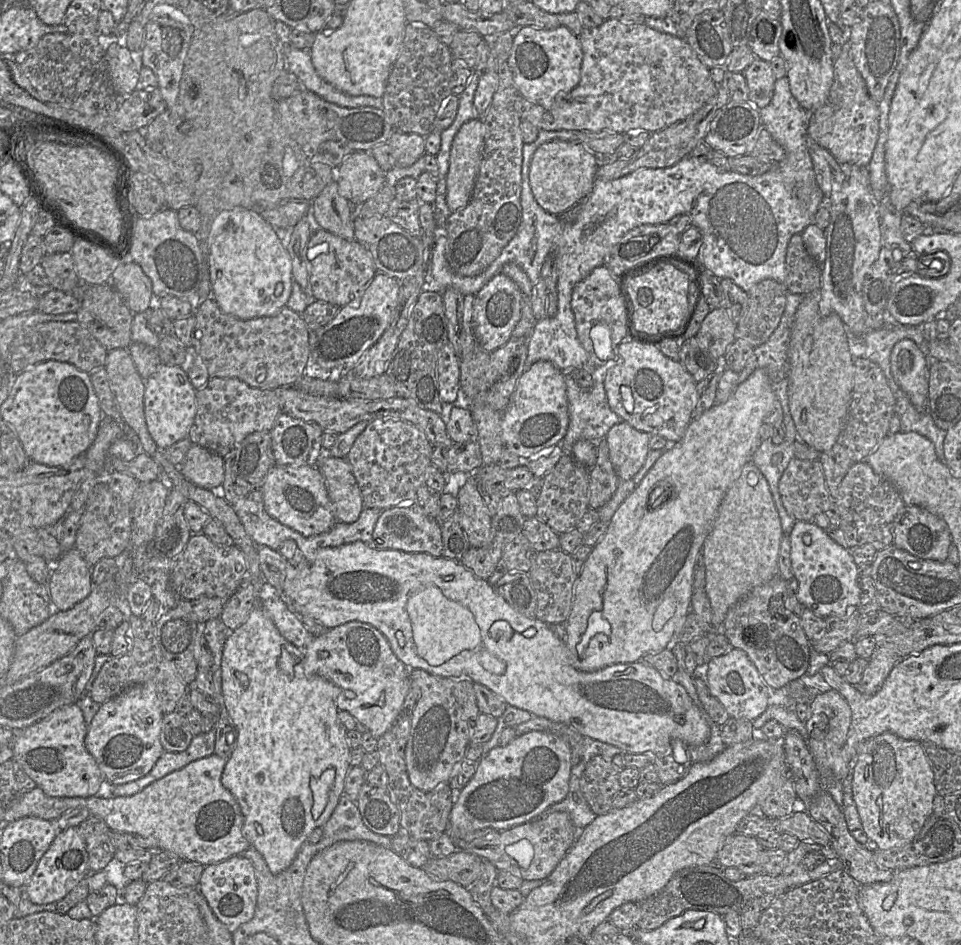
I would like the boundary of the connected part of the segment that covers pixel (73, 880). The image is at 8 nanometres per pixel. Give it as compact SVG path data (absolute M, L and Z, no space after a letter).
M78 827L67 828L58 832L40 859L34 874L24 887L24 896L39 905L58 902L90 873L96 872L89 871L89 857Z

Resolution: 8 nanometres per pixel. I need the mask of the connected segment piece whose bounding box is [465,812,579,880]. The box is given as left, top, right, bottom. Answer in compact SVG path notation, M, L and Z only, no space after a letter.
M552 812L500 831L497 836L472 840L467 851L489 860L498 871L508 871L522 880L545 880L576 841L579 830L566 812Z

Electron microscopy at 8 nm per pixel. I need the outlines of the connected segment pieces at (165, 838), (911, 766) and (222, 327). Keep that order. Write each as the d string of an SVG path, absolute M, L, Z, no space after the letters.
M213 753L169 773L132 796L51 797L36 786L17 796L3 820L13 822L24 817L57 820L69 810L85 807L91 815L101 818L111 830L136 833L147 839L155 838L157 849L173 852L183 861L207 866L241 855L250 847L243 831L241 808L232 793L221 783L226 762L227 759Z
M891 732L865 740L858 747L851 778L852 796L862 829L876 849L900 847L916 840L916 836L932 813L934 798L937 794L933 771L921 742L905 740Z
M211 296L194 309L194 315L193 344L187 350L202 359L210 378L238 378L253 388L275 390L282 386L293 386L309 365L309 329L302 315L287 306L274 316L241 320L222 312Z

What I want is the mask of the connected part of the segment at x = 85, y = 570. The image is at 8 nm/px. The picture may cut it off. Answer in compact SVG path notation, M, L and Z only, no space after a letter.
M73 547L52 565L49 595L59 611L71 609L85 599L93 588L91 568Z

